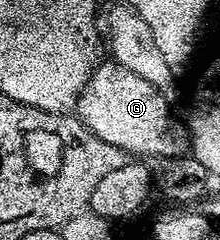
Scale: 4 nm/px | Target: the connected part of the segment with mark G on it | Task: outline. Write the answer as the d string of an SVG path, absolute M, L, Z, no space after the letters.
M102 62L86 79L84 90L78 96L76 115L87 130L96 134L96 138L100 138L108 146L124 150L131 157L158 156L154 158L169 158L183 155L188 148L187 129L183 125L181 128L174 121L170 108L171 105L158 93L156 86L151 86L149 82L144 82L144 78L132 74L132 70L124 70L124 66L113 62Z

